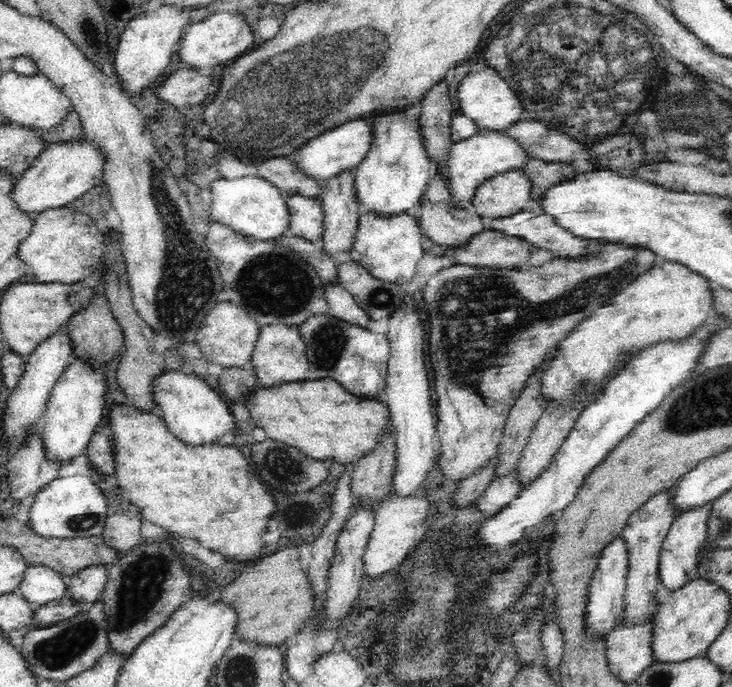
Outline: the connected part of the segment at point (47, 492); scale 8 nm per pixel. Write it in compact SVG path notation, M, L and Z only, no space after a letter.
M86 475L56 477L31 498L29 526L44 538L101 536L107 521L107 501L94 479Z

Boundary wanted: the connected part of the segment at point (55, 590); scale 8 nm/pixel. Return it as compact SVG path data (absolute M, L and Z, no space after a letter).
M29 565L17 588L20 596L32 606L67 596L62 576L46 565Z

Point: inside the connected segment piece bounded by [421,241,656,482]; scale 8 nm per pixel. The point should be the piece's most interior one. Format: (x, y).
(489, 327)

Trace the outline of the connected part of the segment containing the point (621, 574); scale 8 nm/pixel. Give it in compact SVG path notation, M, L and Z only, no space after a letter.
M621 534L613 537L607 548L603 549L597 570L594 572L588 587L588 618L587 628L608 634L612 624L623 615L625 610L625 592L627 591L627 576L629 568L628 544Z

